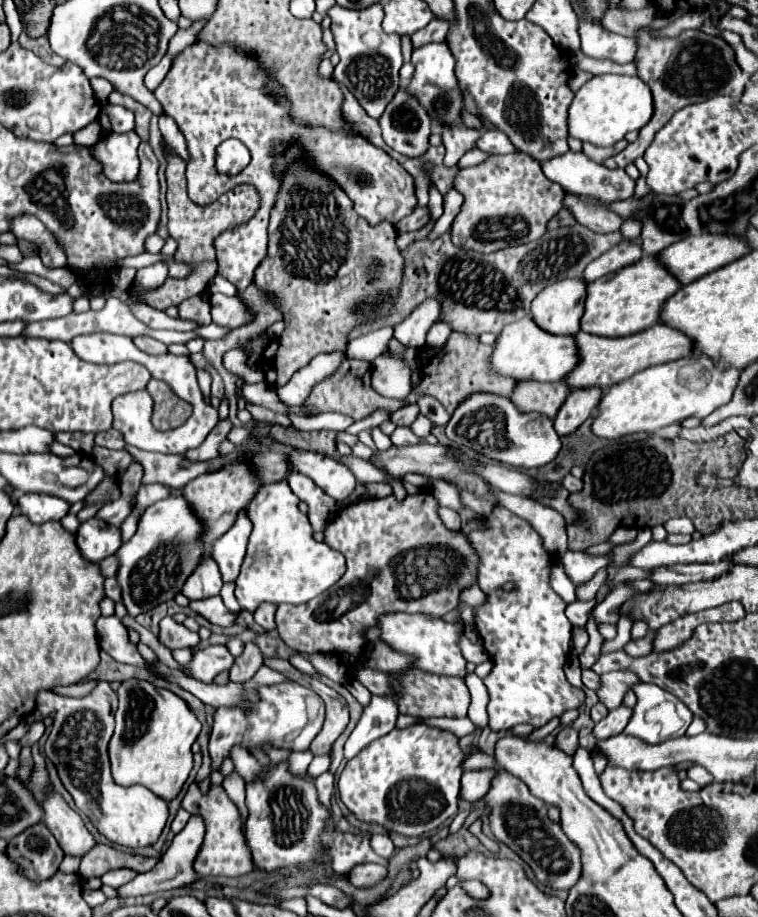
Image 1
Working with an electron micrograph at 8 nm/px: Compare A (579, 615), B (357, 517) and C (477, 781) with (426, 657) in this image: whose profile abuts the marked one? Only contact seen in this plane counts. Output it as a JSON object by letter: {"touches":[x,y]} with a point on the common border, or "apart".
{"A":"apart","B":{"touches":[406,612]},"C":"apart"}

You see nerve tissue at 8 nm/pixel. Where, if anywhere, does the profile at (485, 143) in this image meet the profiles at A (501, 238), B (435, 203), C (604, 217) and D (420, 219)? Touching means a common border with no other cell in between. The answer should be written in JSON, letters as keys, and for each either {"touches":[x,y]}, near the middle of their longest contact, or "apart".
{"A":{"touches":[503,154]},"B":"apart","C":"apart","D":"apart"}

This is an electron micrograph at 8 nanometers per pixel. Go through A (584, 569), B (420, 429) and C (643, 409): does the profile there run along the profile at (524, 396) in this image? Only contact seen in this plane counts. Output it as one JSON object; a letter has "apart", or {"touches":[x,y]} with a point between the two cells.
{"A":"apart","B":"apart","C":"apart"}

